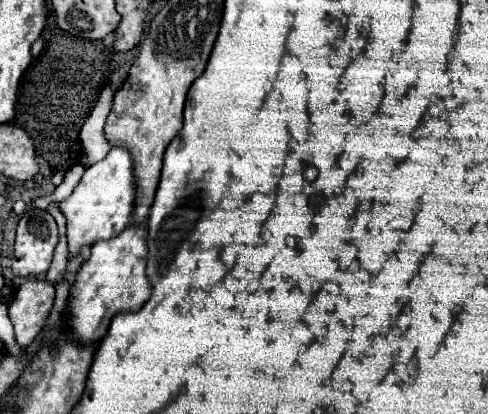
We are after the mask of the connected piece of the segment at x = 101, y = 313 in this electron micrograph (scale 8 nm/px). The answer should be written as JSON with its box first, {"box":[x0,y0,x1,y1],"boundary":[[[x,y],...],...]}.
{"box":[70,223,150,343],"boundary":[[[136,223],[126,227],[114,239],[102,239],[92,245],[92,255],[82,263],[76,281],[70,291],[70,327],[82,343],[98,343],[108,327],[110,319],[120,311],[138,311],[150,297],[150,279],[146,279],[148,259],[148,227]]]}

